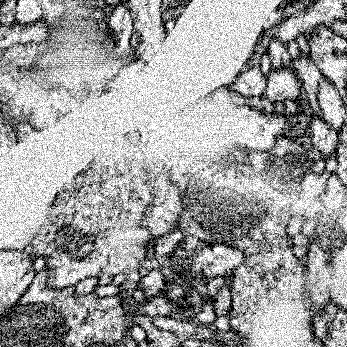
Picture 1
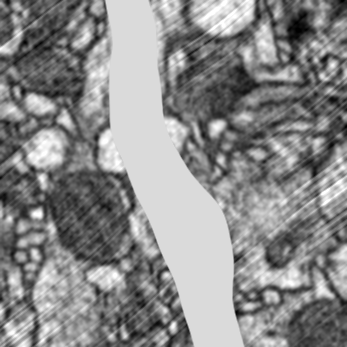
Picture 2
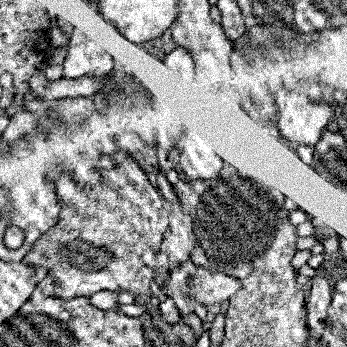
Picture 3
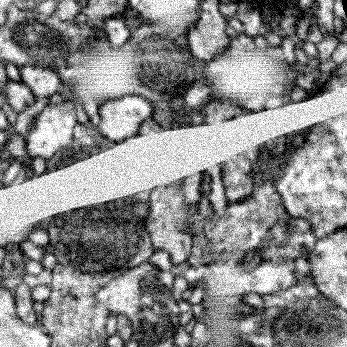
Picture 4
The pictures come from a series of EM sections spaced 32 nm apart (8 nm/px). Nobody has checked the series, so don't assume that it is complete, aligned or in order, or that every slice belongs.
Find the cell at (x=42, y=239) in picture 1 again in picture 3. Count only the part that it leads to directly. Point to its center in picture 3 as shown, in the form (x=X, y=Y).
(x=109, y=241)

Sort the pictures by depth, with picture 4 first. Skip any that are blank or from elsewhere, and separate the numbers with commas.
4, 2, 1, 3

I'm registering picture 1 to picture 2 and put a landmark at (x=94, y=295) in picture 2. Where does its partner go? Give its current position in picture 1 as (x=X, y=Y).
(x=237, y=279)

